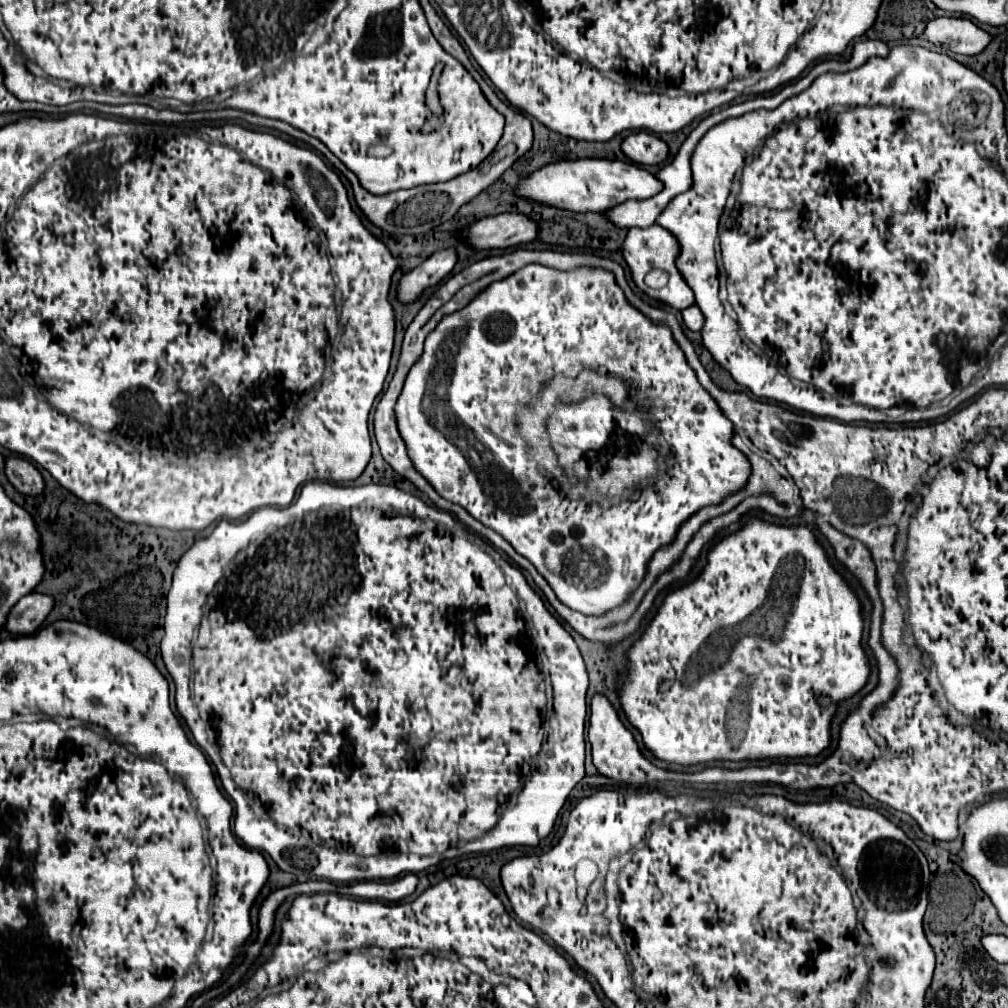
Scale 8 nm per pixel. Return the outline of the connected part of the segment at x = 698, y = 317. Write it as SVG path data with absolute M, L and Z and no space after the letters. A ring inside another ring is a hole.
M695 304L691 308L685 308L681 312L681 316L683 316L683 324L689 330L693 330L693 332L699 332L701 330L701 326L703 326L703 314L701 314L701 310Z

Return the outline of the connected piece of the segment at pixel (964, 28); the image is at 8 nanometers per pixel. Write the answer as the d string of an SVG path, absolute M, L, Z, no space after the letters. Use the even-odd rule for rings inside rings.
M935 18L927 24L925 38L931 44L947 46L951 52L965 56L983 52L991 42L991 36L967 18Z

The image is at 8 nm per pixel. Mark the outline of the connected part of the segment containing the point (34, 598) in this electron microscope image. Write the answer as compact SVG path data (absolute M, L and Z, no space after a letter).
M37 592L23 596L7 614L5 630L11 634L33 634L47 614L53 608L53 600L49 596L41 596Z

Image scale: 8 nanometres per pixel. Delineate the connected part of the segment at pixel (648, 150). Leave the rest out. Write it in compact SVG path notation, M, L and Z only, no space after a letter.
M635 132L625 136L621 142L621 150L629 160L643 166L661 164L669 154L667 144L649 132Z

